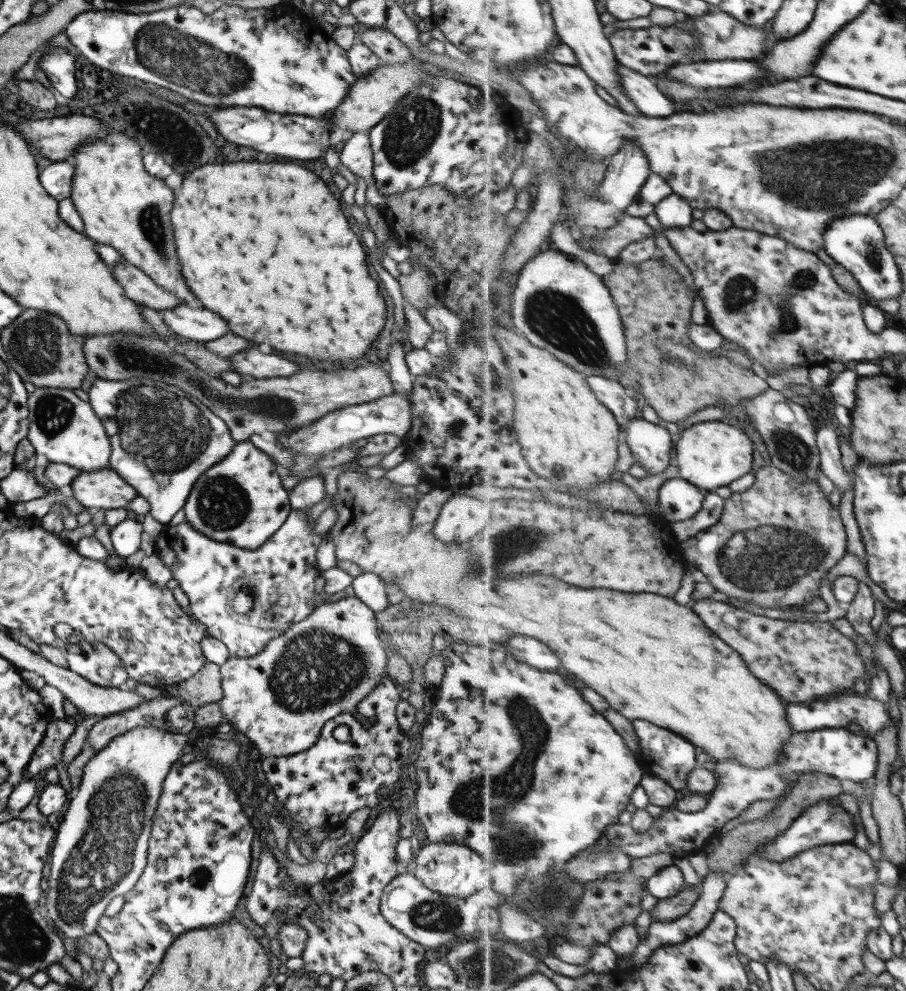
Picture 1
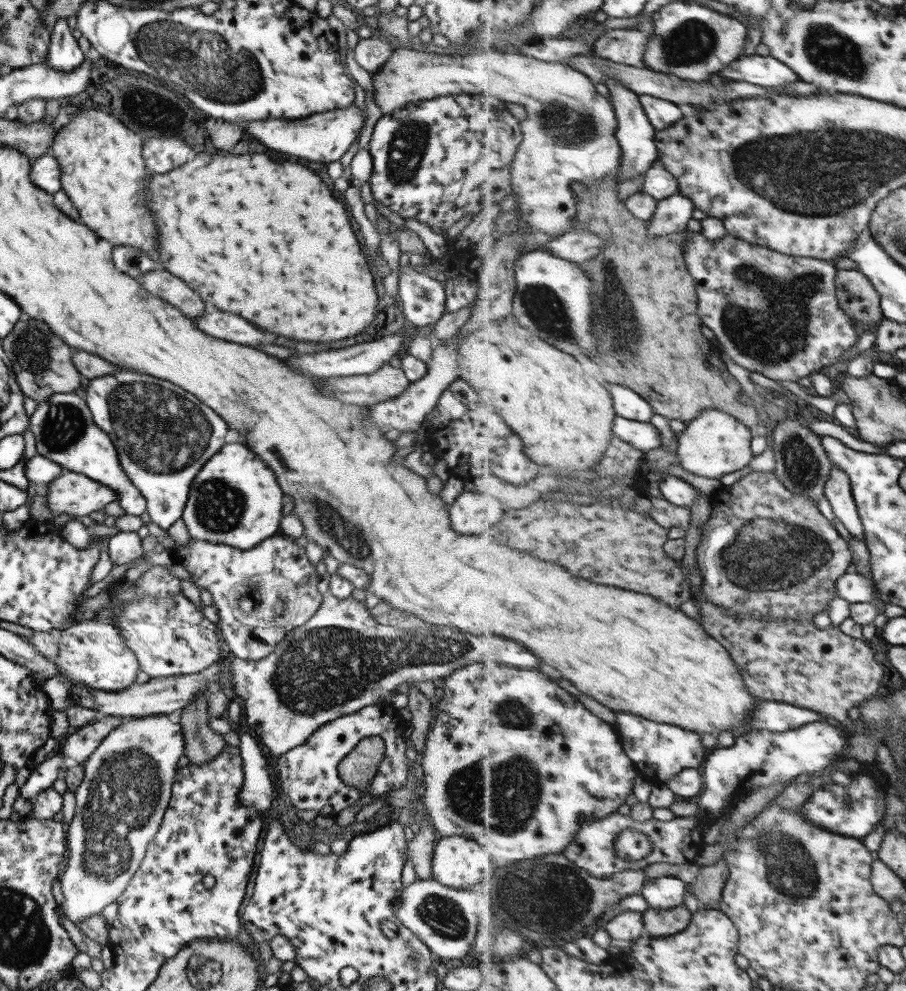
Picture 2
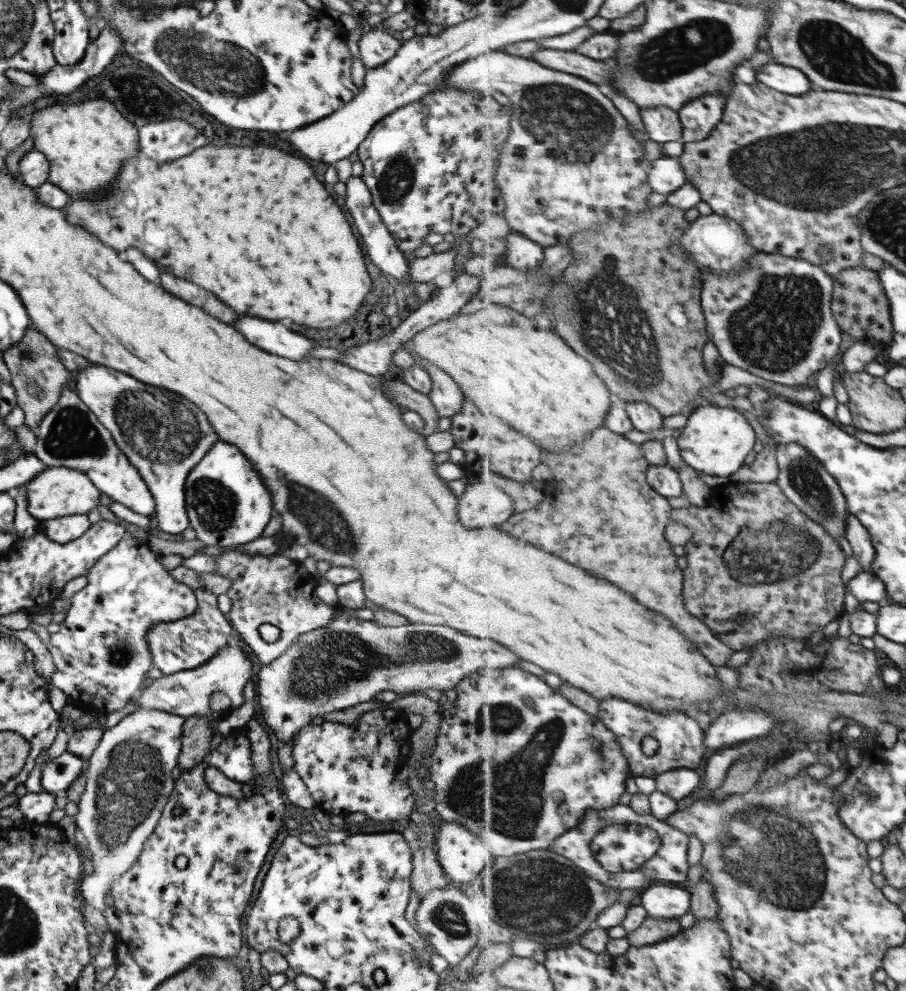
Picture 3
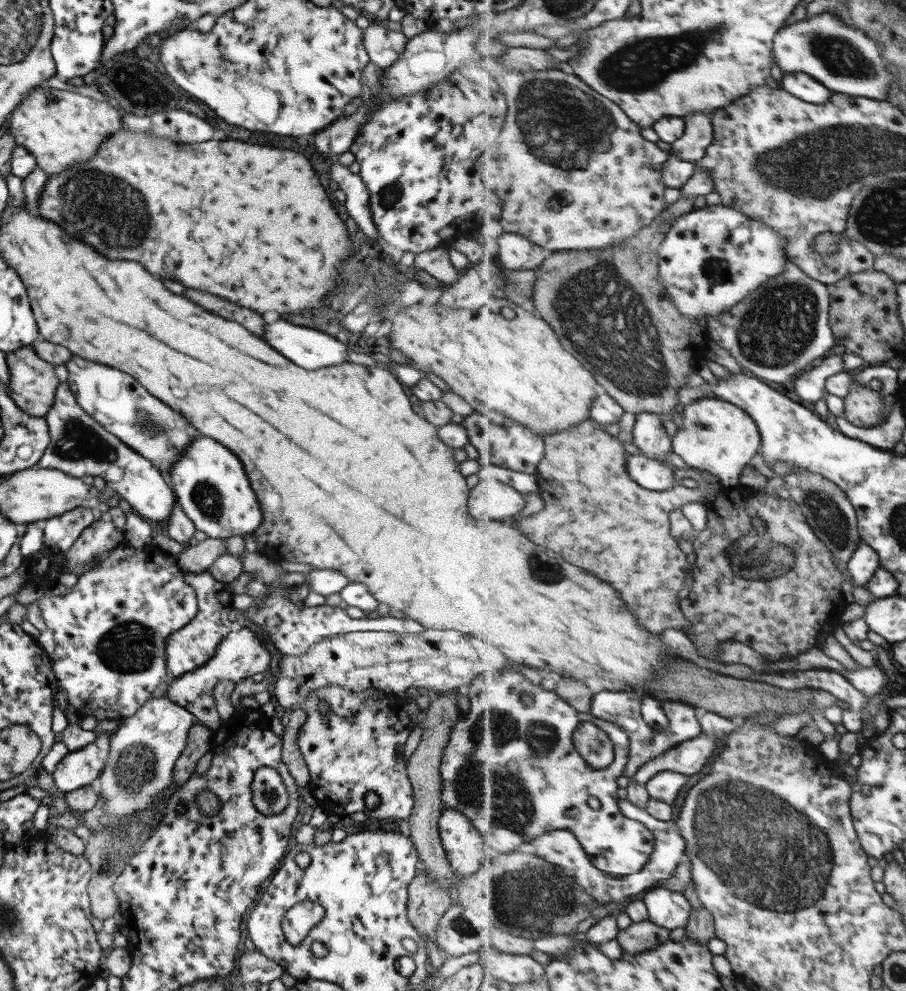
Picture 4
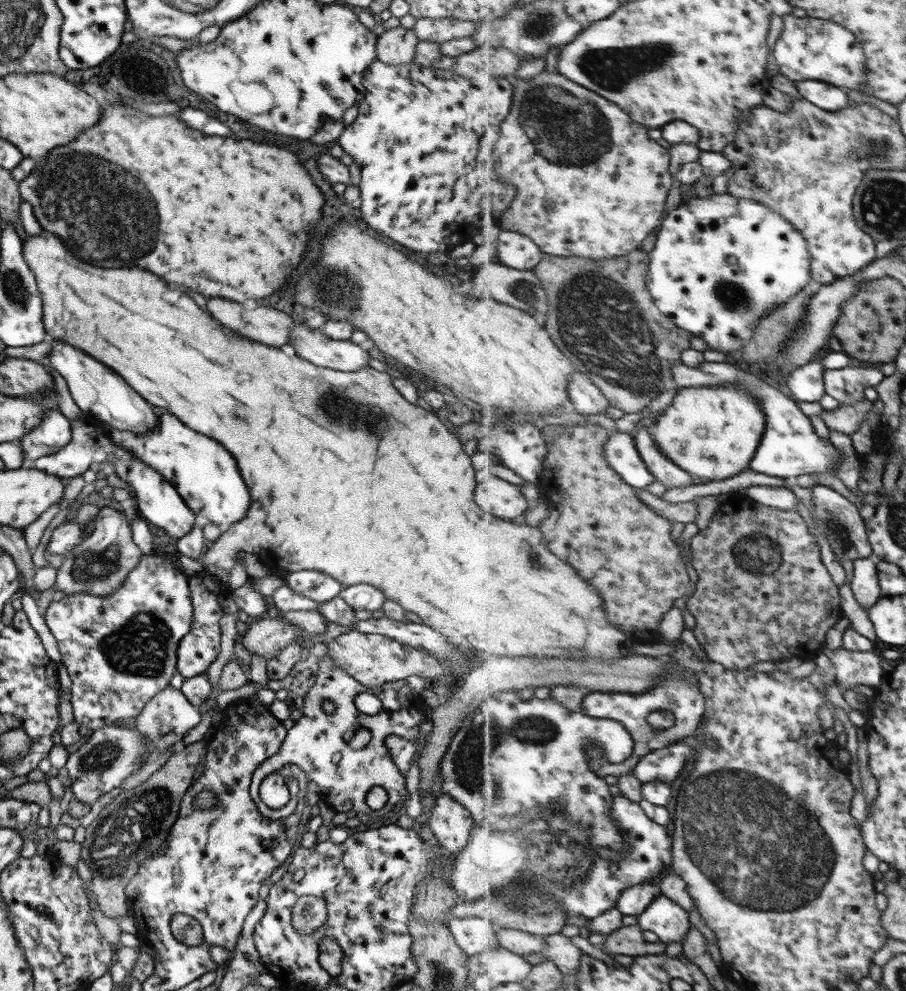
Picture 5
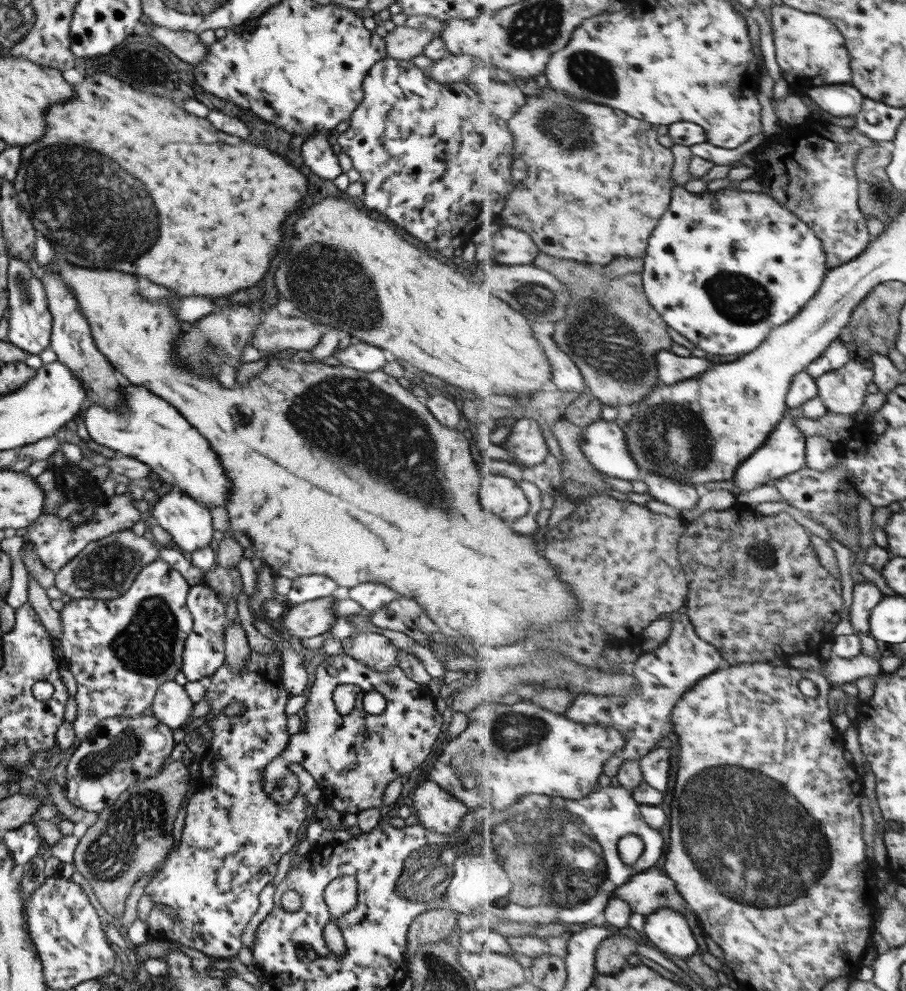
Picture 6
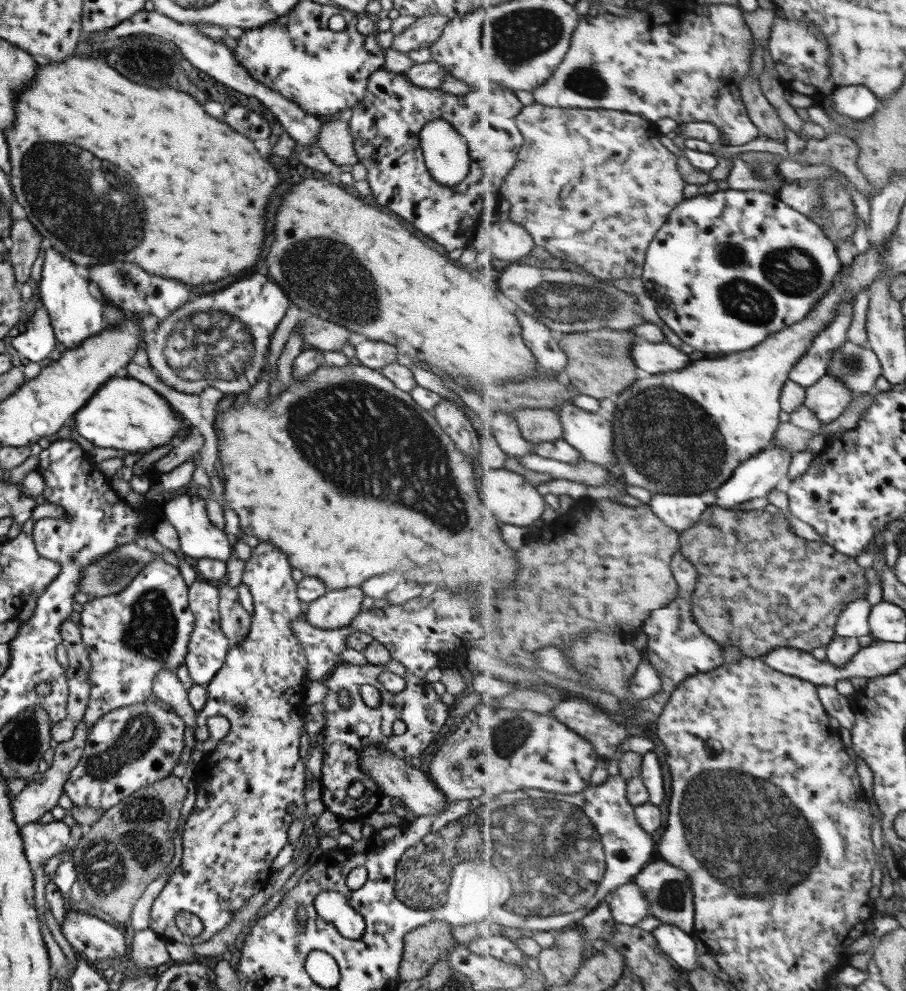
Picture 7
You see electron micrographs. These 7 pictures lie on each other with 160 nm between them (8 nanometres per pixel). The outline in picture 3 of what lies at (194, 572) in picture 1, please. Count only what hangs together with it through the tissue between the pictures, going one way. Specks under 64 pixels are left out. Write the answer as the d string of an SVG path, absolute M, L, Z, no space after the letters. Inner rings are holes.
M226 549L222 553L214 556L216 562L216 574L230 580L229 588L224 592L231 601L230 610L225 614L226 619L235 632L241 636L243 645L247 646L253 654L253 658L262 665L275 661L305 632L317 630L324 627L329 621L335 618L335 608L323 603L315 597L313 591L316 587L315 577L311 577L302 563L292 561L288 557L281 555L281 551L265 555L245 554L235 549ZM259 624L273 624L279 629L279 638L275 642L263 642L257 631Z

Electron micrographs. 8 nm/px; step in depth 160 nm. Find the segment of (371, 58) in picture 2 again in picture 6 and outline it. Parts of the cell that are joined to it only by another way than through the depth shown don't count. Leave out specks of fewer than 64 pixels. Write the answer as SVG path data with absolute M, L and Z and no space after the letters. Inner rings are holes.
M405 25L395 26L382 38L386 56L395 60L411 61L422 54L423 47L434 38L424 28L414 29Z

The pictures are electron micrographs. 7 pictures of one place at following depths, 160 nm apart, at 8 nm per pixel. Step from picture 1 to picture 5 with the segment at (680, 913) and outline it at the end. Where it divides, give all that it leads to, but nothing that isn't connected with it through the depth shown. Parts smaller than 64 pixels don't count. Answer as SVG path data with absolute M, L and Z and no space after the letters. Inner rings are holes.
M638 924L621 927L609 934L602 949L609 956L626 954L631 957L665 953L666 944L650 937Z

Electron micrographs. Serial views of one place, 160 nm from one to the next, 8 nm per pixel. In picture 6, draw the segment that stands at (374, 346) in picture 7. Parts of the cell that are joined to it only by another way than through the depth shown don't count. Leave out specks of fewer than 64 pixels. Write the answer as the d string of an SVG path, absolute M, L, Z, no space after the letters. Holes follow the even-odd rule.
M359 340L352 341L341 350L335 349L332 355L341 366L361 372L381 370L388 357L383 350Z

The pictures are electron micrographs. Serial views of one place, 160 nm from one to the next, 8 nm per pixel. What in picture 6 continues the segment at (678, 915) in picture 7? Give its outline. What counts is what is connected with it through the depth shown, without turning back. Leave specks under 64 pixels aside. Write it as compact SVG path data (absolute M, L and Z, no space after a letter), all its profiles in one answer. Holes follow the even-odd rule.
M653 867L633 875L632 879L619 887L614 894L626 900L635 913L643 916L657 912L659 907L678 910L683 916L687 916L689 912L689 904L665 868Z

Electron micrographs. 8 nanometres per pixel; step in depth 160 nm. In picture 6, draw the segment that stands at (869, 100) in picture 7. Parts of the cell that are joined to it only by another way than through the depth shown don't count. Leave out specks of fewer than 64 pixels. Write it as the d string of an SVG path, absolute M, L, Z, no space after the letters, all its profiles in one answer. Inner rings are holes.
M828 83L805 92L821 109L831 115L853 116L861 112L865 95L851 83Z

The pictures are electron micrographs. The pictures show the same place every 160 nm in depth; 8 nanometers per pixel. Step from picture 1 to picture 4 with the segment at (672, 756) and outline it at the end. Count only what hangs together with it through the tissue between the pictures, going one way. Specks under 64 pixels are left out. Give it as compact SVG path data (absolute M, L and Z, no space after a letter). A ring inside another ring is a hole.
M604 690L593 696L591 711L589 711L593 716L607 719L607 722L614 722L627 731L630 738L630 757L624 776L630 779L635 778L641 767L654 760L654 758L663 756L685 741L698 738L702 733L701 724L699 724L697 714L695 714L695 707L689 703L667 701L661 702L670 721L663 731L657 733L643 717L643 700L644 698L639 697L639 694L635 692L623 693Z

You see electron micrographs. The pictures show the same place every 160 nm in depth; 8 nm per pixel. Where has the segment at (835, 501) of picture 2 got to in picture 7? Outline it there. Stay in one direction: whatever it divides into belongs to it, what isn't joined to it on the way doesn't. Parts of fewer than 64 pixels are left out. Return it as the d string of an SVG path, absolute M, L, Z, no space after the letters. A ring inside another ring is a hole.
M859 597L855 602L846 606L839 617L835 628L836 636L841 638L855 638L872 635L870 627L870 614L872 606L866 597Z

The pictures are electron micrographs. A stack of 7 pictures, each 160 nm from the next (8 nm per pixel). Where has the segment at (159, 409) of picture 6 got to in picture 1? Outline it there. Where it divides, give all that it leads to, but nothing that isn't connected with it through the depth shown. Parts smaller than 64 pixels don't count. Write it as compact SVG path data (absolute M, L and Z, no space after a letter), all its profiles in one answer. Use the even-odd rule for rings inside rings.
M250 441L236 442L223 460L202 472L183 503L184 520L196 531L240 549L259 548L290 511L277 463Z

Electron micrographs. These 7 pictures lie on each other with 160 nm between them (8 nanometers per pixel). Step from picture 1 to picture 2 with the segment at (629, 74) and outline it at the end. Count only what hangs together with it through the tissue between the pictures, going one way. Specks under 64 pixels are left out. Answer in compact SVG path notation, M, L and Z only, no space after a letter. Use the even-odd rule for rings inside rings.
M650 94L640 95L640 101L646 110L647 116L658 130L665 130L677 124L684 117L686 108L673 102L663 100Z

